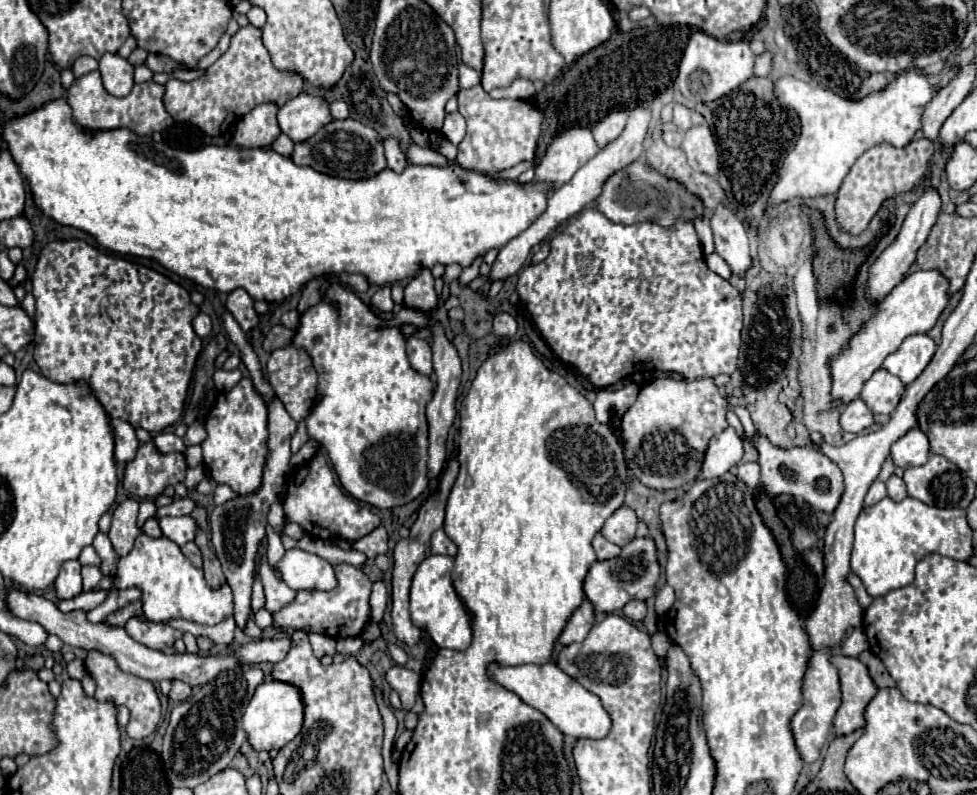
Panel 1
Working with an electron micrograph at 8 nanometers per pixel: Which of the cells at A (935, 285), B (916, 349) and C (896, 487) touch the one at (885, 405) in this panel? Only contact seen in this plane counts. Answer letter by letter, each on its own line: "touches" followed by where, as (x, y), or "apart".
A: touches (867, 378)
B: touches (894, 375)
C: apart

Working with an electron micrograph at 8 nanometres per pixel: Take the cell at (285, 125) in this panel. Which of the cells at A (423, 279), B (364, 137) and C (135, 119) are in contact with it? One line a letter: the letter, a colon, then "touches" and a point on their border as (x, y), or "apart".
A: apart
B: touches (314, 133)
C: apart

